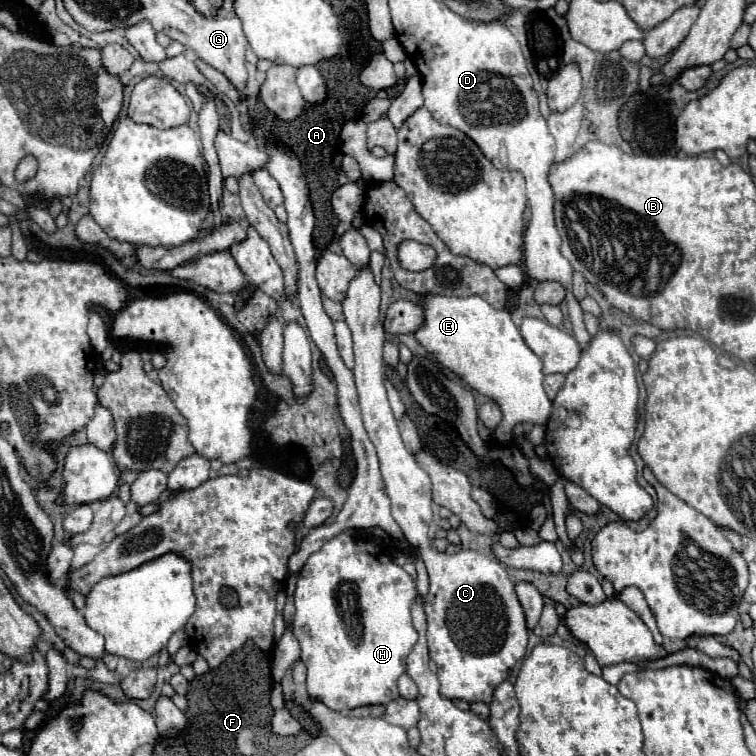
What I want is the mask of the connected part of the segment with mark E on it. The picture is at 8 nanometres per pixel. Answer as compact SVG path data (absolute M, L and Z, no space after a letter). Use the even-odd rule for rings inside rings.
M425 295L425 323L421 331L415 333L417 341L431 353L435 359L459 375L471 389L489 397L501 407L503 421L495 429L495 437L499 441L511 441L511 431L517 423L533 423L545 425L551 417L553 403L543 389L543 361L527 347L519 329L511 321L507 309L493 309L483 297L443 297L443 295Z

